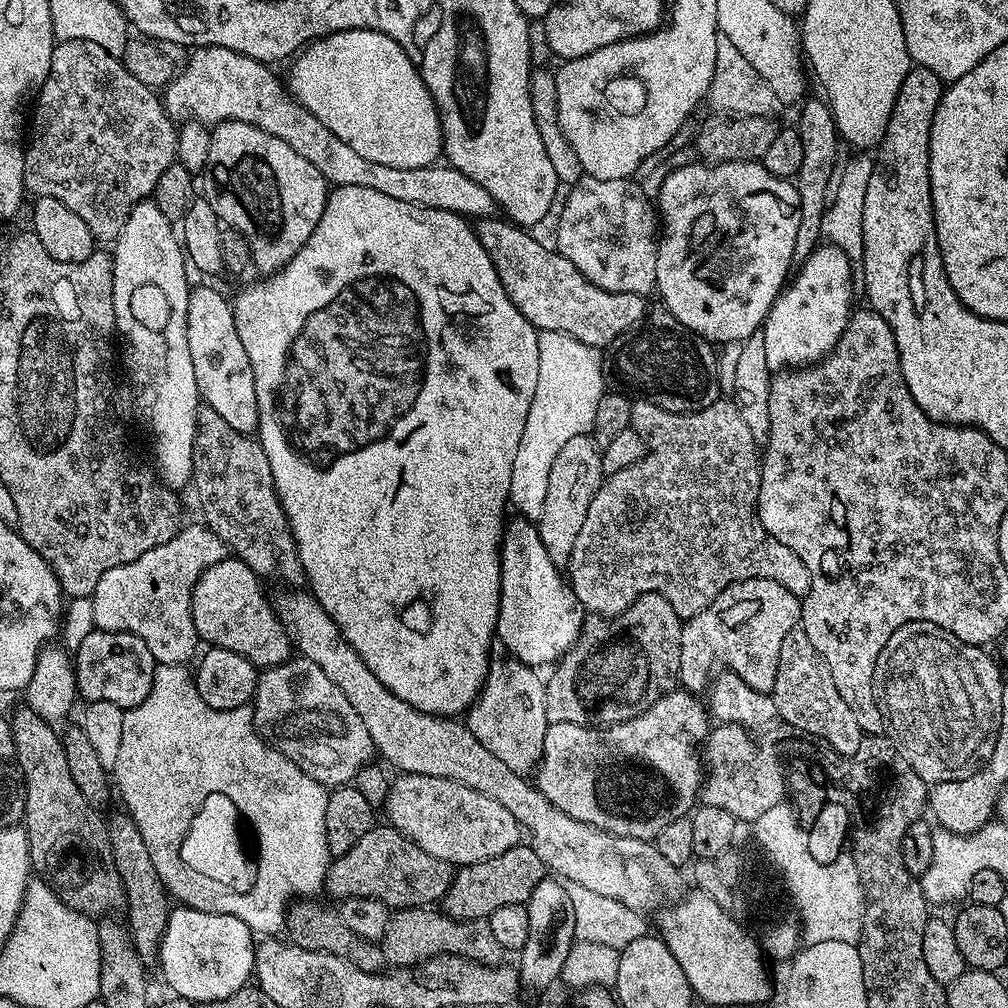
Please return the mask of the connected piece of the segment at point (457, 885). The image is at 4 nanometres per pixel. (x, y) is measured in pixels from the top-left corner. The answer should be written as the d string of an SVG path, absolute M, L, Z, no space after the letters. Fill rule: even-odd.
M521 842L515 848L506 850L506 854L457 867L444 895L442 911L445 916L452 916L456 920L487 920L490 914L494 914L494 910L502 906L527 905L530 894L534 894L534 886L538 886L538 882L545 879L545 876L546 869L542 858L538 858L538 854L534 854L534 850L527 843Z

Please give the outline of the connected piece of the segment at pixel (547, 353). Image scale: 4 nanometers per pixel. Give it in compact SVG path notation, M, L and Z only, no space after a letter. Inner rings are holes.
M541 331L535 339L538 342L538 386L532 390L530 410L524 414L526 430L522 430L522 442L518 442L518 454L514 454L514 470L510 470L508 491L511 507L516 507L523 519L533 522L539 521L542 506L546 506L546 481L550 478L554 457L558 450L562 450L562 446L566 446L566 442L570 442L570 438L591 433L594 413L606 391L601 349L586 346L586 342L578 342L578 338L570 338L570 334L561 332Z

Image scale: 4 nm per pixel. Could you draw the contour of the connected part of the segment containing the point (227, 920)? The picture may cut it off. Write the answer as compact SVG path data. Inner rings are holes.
M176 906L168 913L168 925L160 940L158 969L164 980L173 988L175 995L182 1000L221 1000L244 988L255 971L256 940L252 931L240 918L226 914L210 914L202 910Z

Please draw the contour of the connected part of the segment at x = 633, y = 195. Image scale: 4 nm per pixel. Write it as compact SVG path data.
M585 175L567 189L568 197L559 205L560 217L556 220L555 247L576 269L607 292L651 293L656 286L656 250L658 247L658 216L654 204L644 197L638 185L626 180L599 180Z

